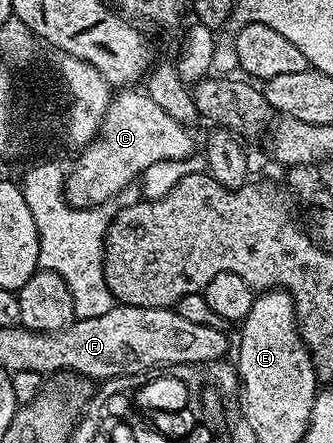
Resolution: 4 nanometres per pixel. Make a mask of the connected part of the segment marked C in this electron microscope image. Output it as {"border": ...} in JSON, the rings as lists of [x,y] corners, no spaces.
{"border":[[[123,88],[112,97],[109,108],[105,112],[105,120],[101,124],[99,134],[88,146],[82,147],[75,167],[67,170],[65,193],[67,203],[71,206],[102,206],[110,203],[138,174],[154,168],[158,162],[179,162],[187,158],[195,150],[195,142],[191,139],[192,131],[182,126],[169,112],[156,104],[147,93],[139,88]]]}

